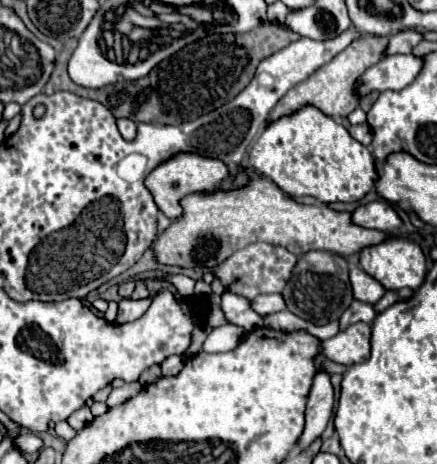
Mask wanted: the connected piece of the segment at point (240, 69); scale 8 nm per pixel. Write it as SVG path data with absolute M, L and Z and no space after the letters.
M260 24L252 32L246 34L218 34L218 36L206 36L204 40L198 40L194 44L188 44L184 50L176 52L172 58L160 62L148 76L136 80L136 82L120 82L112 84L100 90L88 90L82 86L76 86L68 72L66 64L70 54L74 52L78 40L70 38L64 44L64 50L56 58L56 68L46 84L46 94L54 94L58 90L74 92L82 98L92 98L104 106L108 106L118 120L118 130L124 140L136 138L136 124L152 122L152 124L184 124L188 120L196 120L202 114L208 114L226 102L230 102L240 90L248 86L248 82L254 76L254 70L260 60L266 56L282 50L290 42L298 40L300 36L286 26L280 24Z

